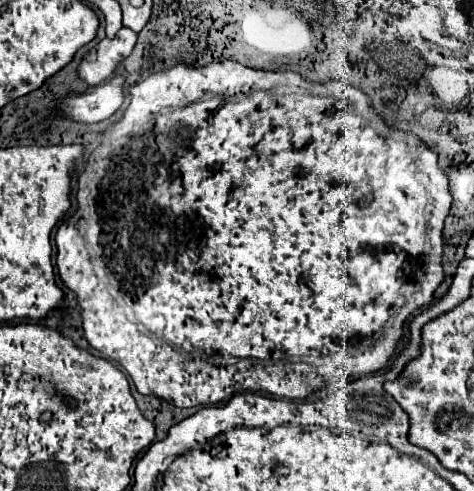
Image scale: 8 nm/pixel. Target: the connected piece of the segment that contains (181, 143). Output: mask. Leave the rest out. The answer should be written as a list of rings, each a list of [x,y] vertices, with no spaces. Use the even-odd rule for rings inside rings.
[[[223,59],[203,67],[179,63],[149,75],[141,83],[133,83],[131,89],[123,89],[123,92],[124,101],[125,93],[129,93],[131,103],[123,117],[101,133],[101,145],[89,155],[89,163],[79,175],[79,191],[76,195],[79,212],[73,219],[70,218],[69,223],[63,221],[59,225],[55,237],[59,251],[59,277],[77,295],[83,331],[89,345],[119,363],[129,373],[141,395],[155,395],[173,403],[175,407],[185,409],[213,405],[243,391],[267,391],[285,399],[305,399],[313,391],[323,389],[327,381],[332,380],[332,372],[347,372],[348,380],[351,380],[385,369],[389,359],[395,355],[397,343],[403,337],[403,323],[415,309],[433,301],[433,293],[445,277],[441,265],[443,221],[449,215],[453,199],[449,193],[449,179],[437,165],[437,153],[431,151],[415,133],[387,127],[387,123],[373,111],[371,99],[361,89],[351,87],[345,81],[313,83],[303,79],[299,73],[261,71],[245,67],[237,61]],[[90,212],[97,213],[99,217],[99,237],[93,247],[76,228],[79,221],[89,219]],[[171,347],[193,357],[187,359],[187,355],[171,351]],[[225,359],[239,361],[227,367],[209,365],[213,361],[217,363]]]

